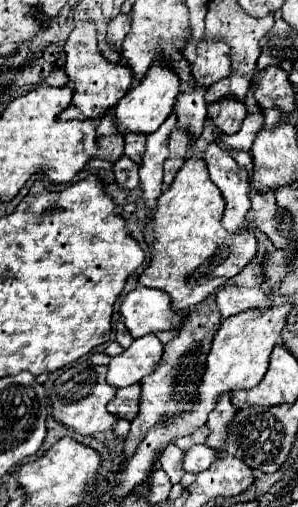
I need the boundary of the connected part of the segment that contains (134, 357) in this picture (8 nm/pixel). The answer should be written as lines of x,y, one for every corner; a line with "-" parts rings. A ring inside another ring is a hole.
155,334
141,336
133,340
133,344
119,356
111,358
109,370
107,370
107,382
115,388
125,388
131,384
137,384
153,372
157,366
157,360
161,360
163,344

